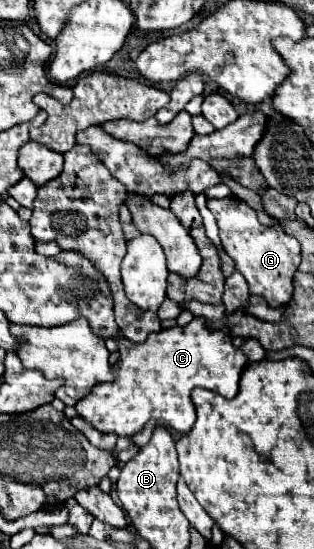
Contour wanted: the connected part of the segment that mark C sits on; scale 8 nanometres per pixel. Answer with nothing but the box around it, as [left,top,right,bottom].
[75,319,247,437]

